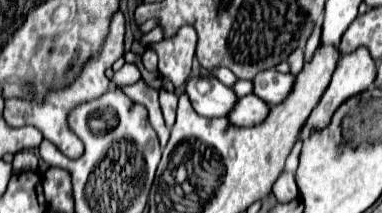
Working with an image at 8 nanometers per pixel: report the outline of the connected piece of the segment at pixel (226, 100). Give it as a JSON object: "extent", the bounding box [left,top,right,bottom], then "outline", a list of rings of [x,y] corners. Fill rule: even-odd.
{"extent":[184,76,236,118],"outline":[[[212,76],[188,78],[184,92],[188,94],[192,108],[206,118],[226,116],[226,112],[230,112],[230,104],[236,100],[236,94]]]}

